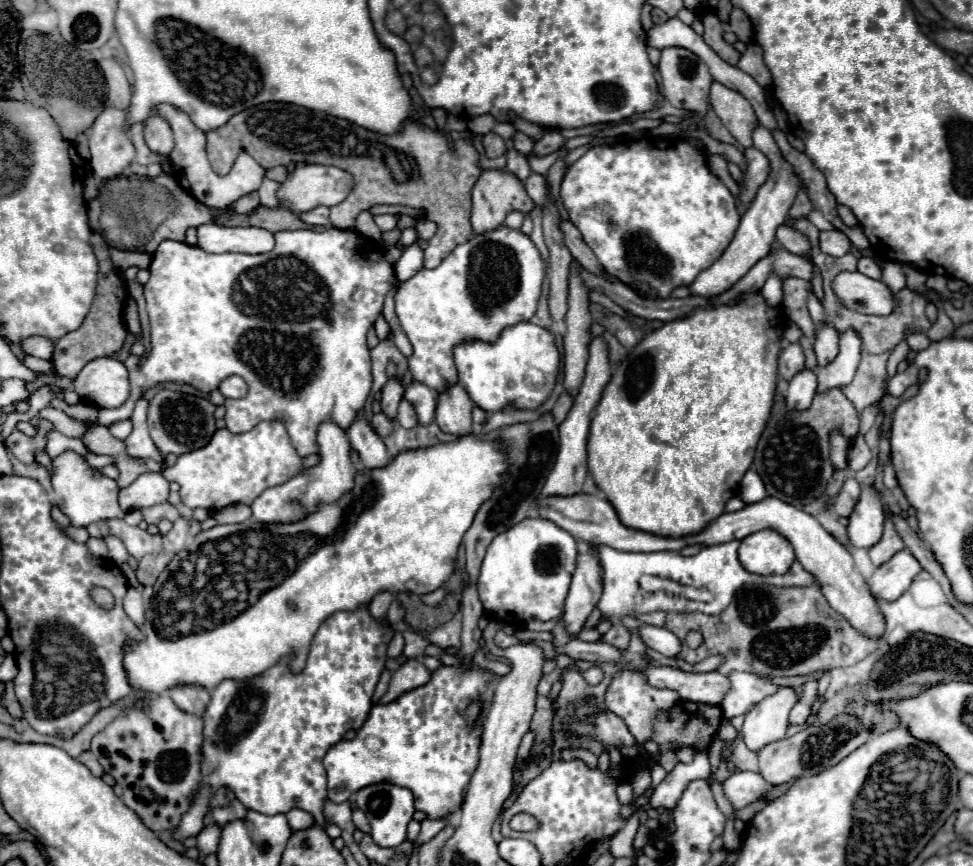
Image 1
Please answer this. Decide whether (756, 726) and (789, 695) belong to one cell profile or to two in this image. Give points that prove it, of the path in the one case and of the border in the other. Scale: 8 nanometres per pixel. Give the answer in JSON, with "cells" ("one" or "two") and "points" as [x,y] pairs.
{"cells":"one","points":[[769,707]]}

